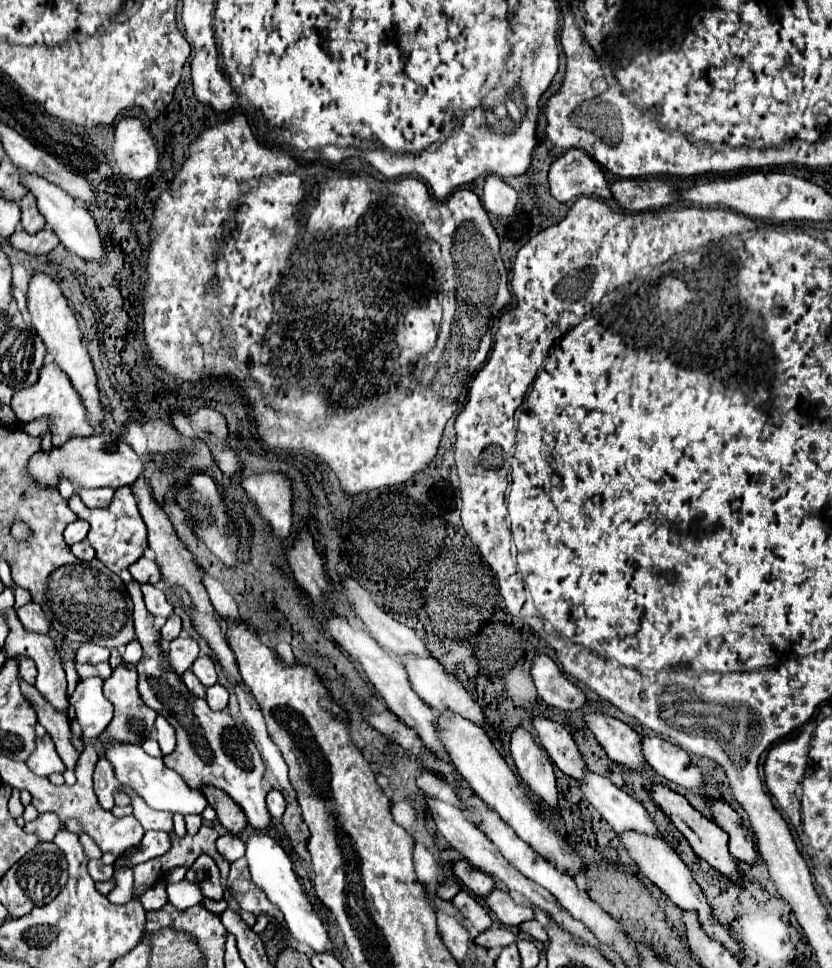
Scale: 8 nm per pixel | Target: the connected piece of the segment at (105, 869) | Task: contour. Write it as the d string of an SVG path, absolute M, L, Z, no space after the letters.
M91 860L89 874L95 882L105 882L105 880L113 878L113 866L105 866L101 860Z

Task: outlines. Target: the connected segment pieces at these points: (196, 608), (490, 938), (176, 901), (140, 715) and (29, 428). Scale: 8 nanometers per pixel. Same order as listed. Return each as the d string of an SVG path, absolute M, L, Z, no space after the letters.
M139 478L131 488L133 488L133 494L135 494L135 498L137 498L139 512L141 512L143 520L145 520L145 524L147 524L149 548L157 554L157 564L159 564L159 568L161 568L165 580L169 582L169 588L171 588L175 594L181 596L183 606L185 606L187 614L191 616L191 620L193 620L197 632L209 642L209 646L213 648L213 652L215 652L217 660L221 662L223 670L227 672L227 676L239 682L239 670L237 670L237 664L235 664L235 656L233 656L233 652L231 652L231 648L229 648L229 644L227 644L227 640L225 640L225 634L223 634L223 628L221 628L221 620L215 616L213 604L209 602L209 596L205 594L205 586L203 586L203 582L201 582L201 572L199 572L199 568L197 568L197 564L195 564L191 552L189 552L189 550L181 544L181 540L177 538L177 534L175 534L171 522L167 520L167 514L165 514L165 512L161 510L161 506L153 500L149 486Z
M489 928L481 932L473 942L477 942L483 948L495 948L495 946L509 946L517 942L517 934L509 928Z
M187 880L181 882L169 882L166 887L168 900L177 908L177 910L185 911L191 906L201 904L205 898L205 894L201 892L201 888L197 884L187 884Z
M119 664L113 674L103 682L103 694L105 698L115 706L115 716L111 724L101 734L101 742L129 742L129 744L141 744L153 730L157 712L149 708L139 690L137 690L137 672L125 664Z
M37 418L33 422L25 422L23 424L23 430L27 434L31 434L31 436L41 436L41 434L49 432L49 428L51 428L51 420L49 418Z

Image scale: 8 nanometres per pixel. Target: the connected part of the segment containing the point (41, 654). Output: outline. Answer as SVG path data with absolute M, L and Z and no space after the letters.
M9 610L7 614L9 618L9 638L5 642L5 648L7 648L7 658L9 656L25 656L25 658L31 658L37 666L37 690L49 700L53 702L53 706L57 706L57 710L67 710L69 708L69 702L67 702L67 682L65 682L65 670L63 670L63 660L55 648L55 642L51 636L43 636L43 634L33 634L33 632L27 632L23 630L23 626L19 624L19 620L15 620L15 612Z

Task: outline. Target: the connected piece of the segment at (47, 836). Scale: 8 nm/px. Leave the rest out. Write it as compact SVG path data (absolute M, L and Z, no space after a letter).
M43 812L33 822L27 822L23 828L25 828L25 832L35 832L41 840L53 840L55 834L61 830L61 822L59 822L57 814Z

